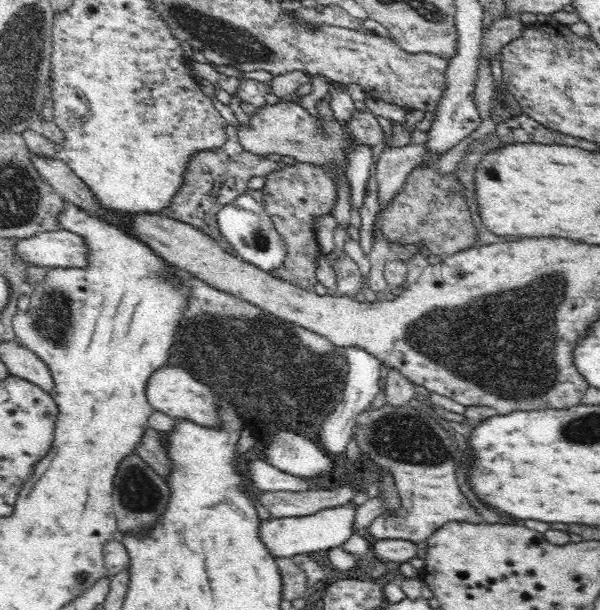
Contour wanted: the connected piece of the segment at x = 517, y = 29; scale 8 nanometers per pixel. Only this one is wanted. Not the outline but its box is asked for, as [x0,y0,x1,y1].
[482,17,521,61]

